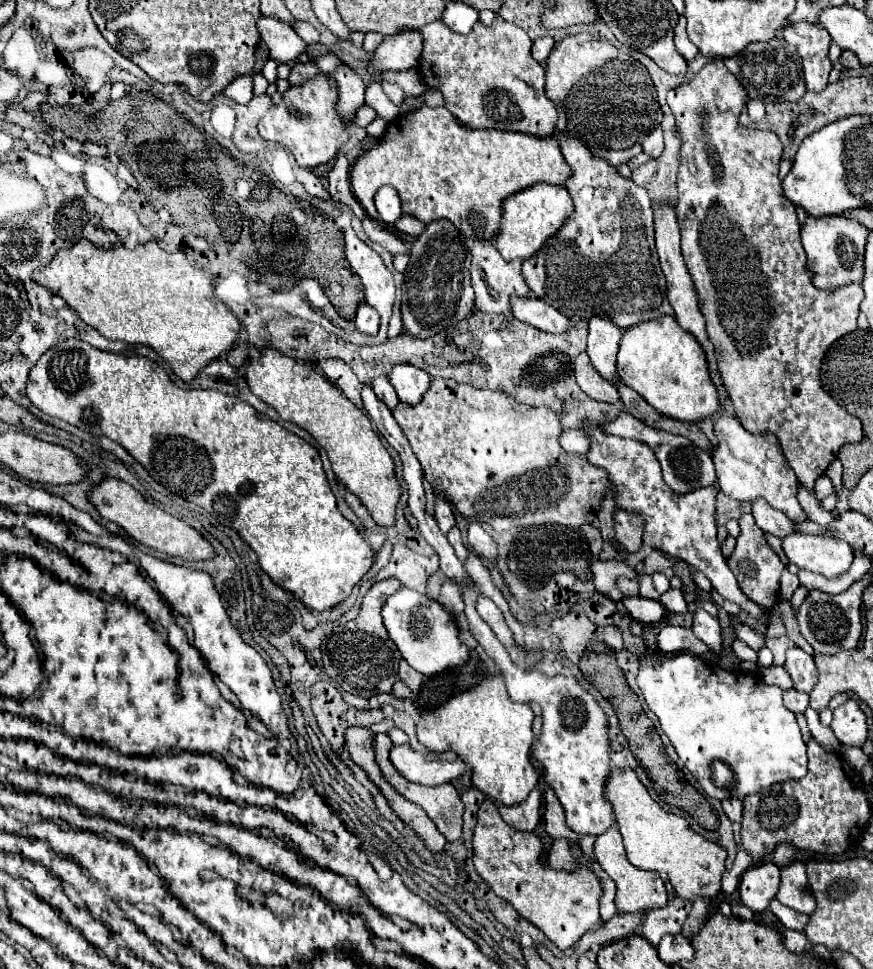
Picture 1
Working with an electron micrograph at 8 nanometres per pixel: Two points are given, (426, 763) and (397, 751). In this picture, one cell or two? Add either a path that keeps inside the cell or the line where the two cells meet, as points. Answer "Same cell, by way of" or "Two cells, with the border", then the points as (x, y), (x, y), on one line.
Same cell, by way of (414, 760)

